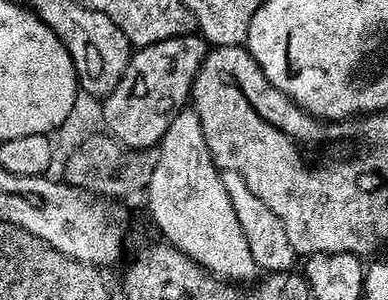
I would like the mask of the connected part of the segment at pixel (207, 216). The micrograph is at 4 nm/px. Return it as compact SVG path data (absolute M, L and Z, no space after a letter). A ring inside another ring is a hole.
M186 107L181 113L174 115L174 123L166 127L166 135L160 141L158 150L157 167L154 168L154 175L151 176L146 188L146 196L148 195L148 213L152 216L157 231L164 236L161 238L222 281L251 282L258 273L254 255L250 255L246 235L242 235L238 215L234 215L230 195L226 195L226 187L220 178L221 170L212 162L210 147L206 147L206 135L202 135L202 123L198 123L195 109Z

